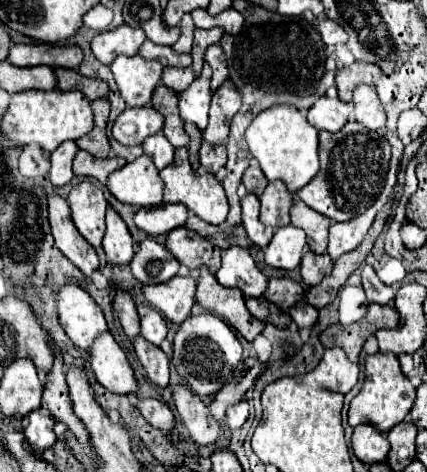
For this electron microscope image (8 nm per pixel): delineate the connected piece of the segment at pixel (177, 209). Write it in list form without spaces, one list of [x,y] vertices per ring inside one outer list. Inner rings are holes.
[[[163,203],[161,207],[141,207],[135,215],[135,223],[139,229],[143,229],[147,235],[163,235],[171,229],[185,225],[187,213],[185,205],[181,203]]]

